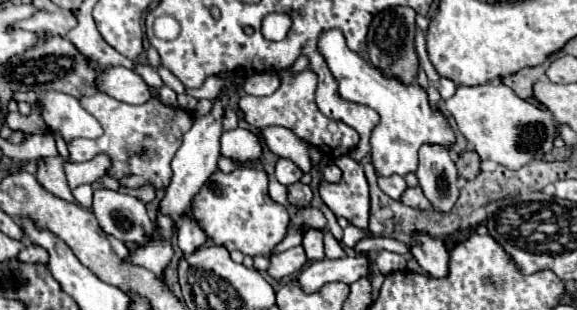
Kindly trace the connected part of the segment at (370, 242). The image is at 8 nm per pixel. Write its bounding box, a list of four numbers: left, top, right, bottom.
[353,237,409,253]

